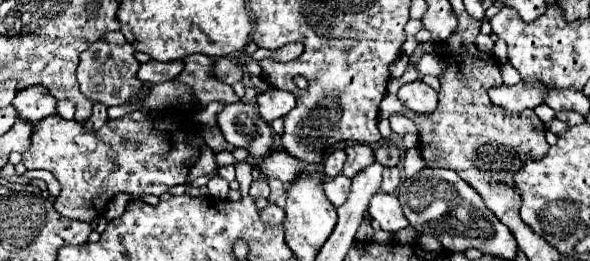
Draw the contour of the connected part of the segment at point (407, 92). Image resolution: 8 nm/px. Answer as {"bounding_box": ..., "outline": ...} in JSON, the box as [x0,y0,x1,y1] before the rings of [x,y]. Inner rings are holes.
{"bounding_box":[399,79,437,113],"outline":[[[421,79],[399,89],[399,101],[415,113],[433,113],[437,107],[437,93]]]}

